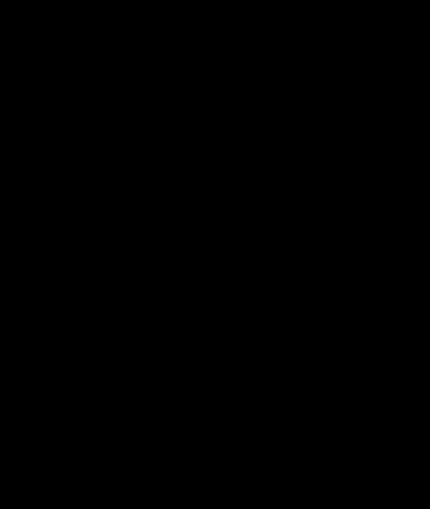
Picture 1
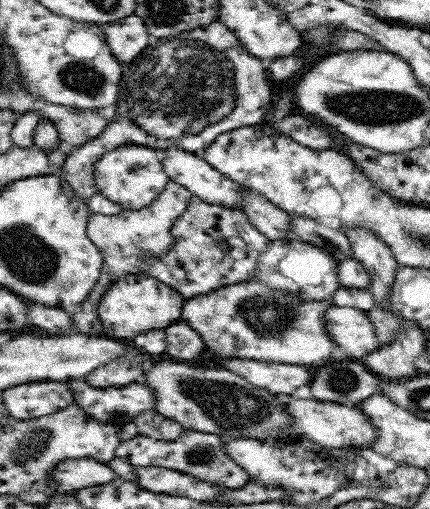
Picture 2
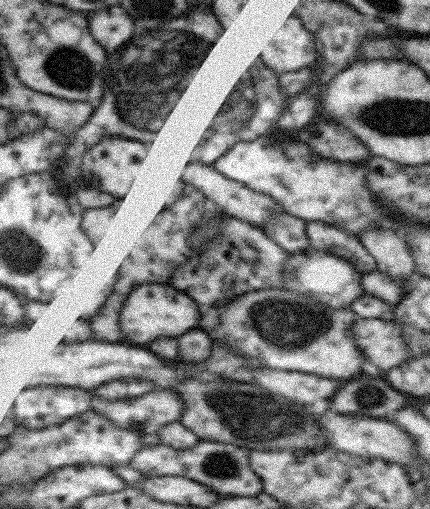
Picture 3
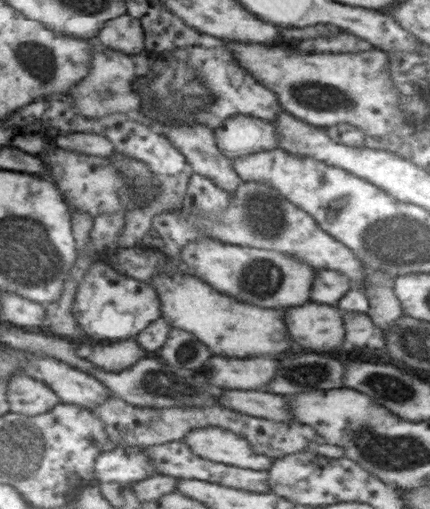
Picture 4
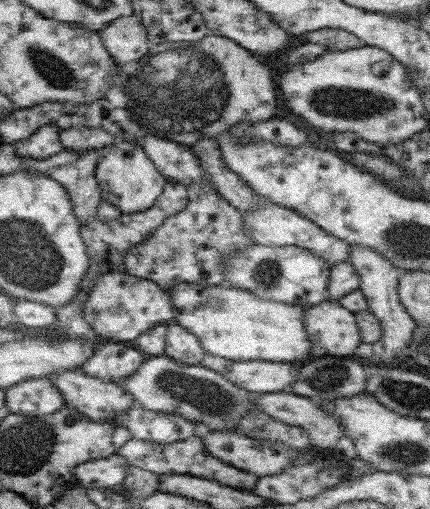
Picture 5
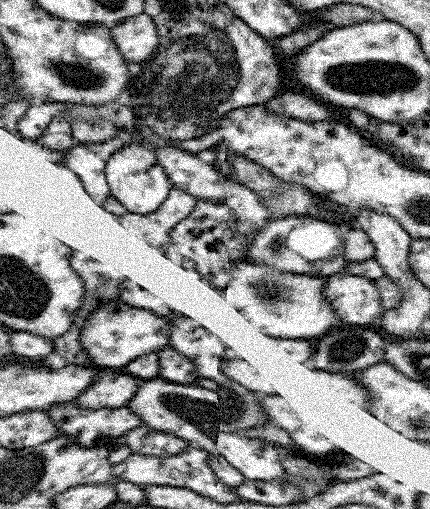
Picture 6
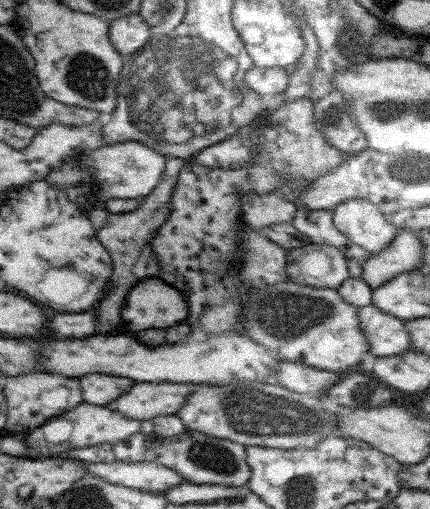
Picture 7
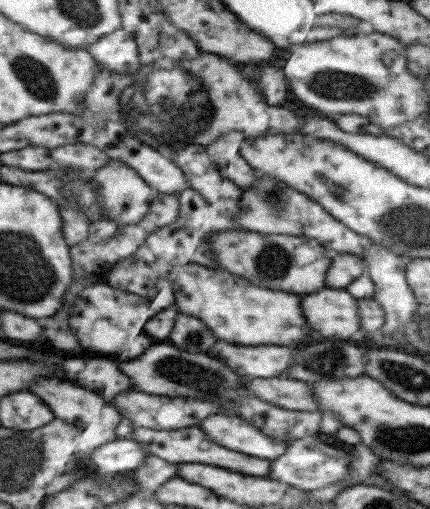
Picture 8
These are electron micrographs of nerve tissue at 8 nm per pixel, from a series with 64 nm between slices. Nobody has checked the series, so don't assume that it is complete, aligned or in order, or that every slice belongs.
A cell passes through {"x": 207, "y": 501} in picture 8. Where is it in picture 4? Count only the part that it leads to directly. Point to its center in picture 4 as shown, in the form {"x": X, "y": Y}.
{"x": 177, "y": 505}

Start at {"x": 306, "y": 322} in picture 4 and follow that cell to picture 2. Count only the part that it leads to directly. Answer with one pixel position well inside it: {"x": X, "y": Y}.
{"x": 350, "y": 329}

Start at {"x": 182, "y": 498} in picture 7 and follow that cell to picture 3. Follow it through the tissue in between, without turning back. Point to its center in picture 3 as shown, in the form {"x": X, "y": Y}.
{"x": 230, "y": 507}

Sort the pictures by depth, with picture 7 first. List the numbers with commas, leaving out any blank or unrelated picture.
7, 3, 2, 6, 5, 8, 4

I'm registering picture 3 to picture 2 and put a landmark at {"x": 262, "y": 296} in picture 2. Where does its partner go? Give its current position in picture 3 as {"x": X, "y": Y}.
{"x": 275, "y": 304}

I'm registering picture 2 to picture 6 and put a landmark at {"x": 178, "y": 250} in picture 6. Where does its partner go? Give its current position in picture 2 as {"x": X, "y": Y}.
{"x": 171, "y": 249}

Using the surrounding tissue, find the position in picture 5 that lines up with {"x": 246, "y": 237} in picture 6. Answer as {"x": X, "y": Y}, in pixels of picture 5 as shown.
{"x": 239, "y": 261}

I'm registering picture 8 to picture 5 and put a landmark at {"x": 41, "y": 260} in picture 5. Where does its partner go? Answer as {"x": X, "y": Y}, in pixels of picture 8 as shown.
{"x": 33, "y": 274}

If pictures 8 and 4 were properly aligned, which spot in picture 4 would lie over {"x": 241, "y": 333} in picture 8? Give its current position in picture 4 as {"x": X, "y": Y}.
{"x": 233, "y": 347}

